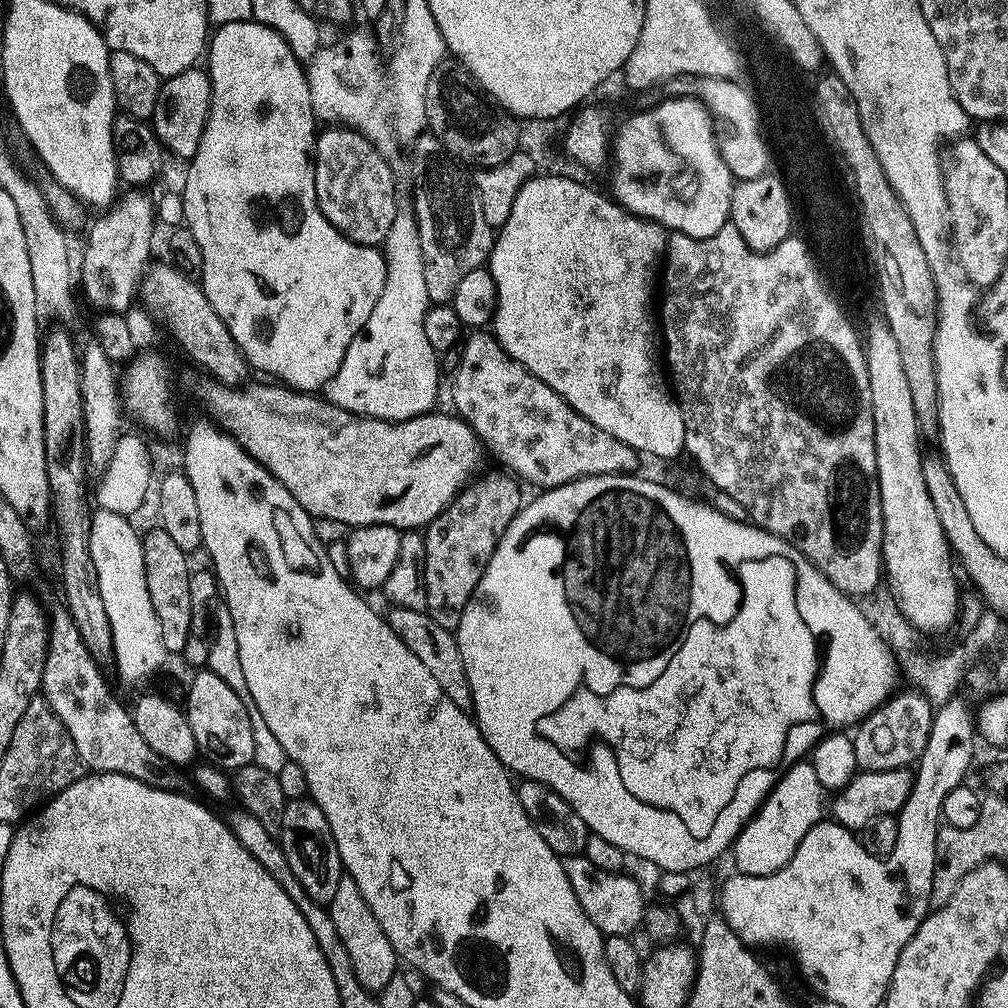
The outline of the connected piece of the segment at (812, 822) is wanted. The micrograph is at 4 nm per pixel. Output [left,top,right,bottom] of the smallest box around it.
[730,762,826,878]

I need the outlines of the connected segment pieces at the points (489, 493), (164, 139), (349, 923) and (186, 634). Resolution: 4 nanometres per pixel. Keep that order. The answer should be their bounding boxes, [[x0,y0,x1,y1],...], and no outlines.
[[424,472,526,633],[154,66,212,162],[330,878,398,994],[144,527,194,654]]

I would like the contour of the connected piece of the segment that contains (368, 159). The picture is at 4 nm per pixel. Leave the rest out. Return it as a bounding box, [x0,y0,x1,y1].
[316,126,402,248]

